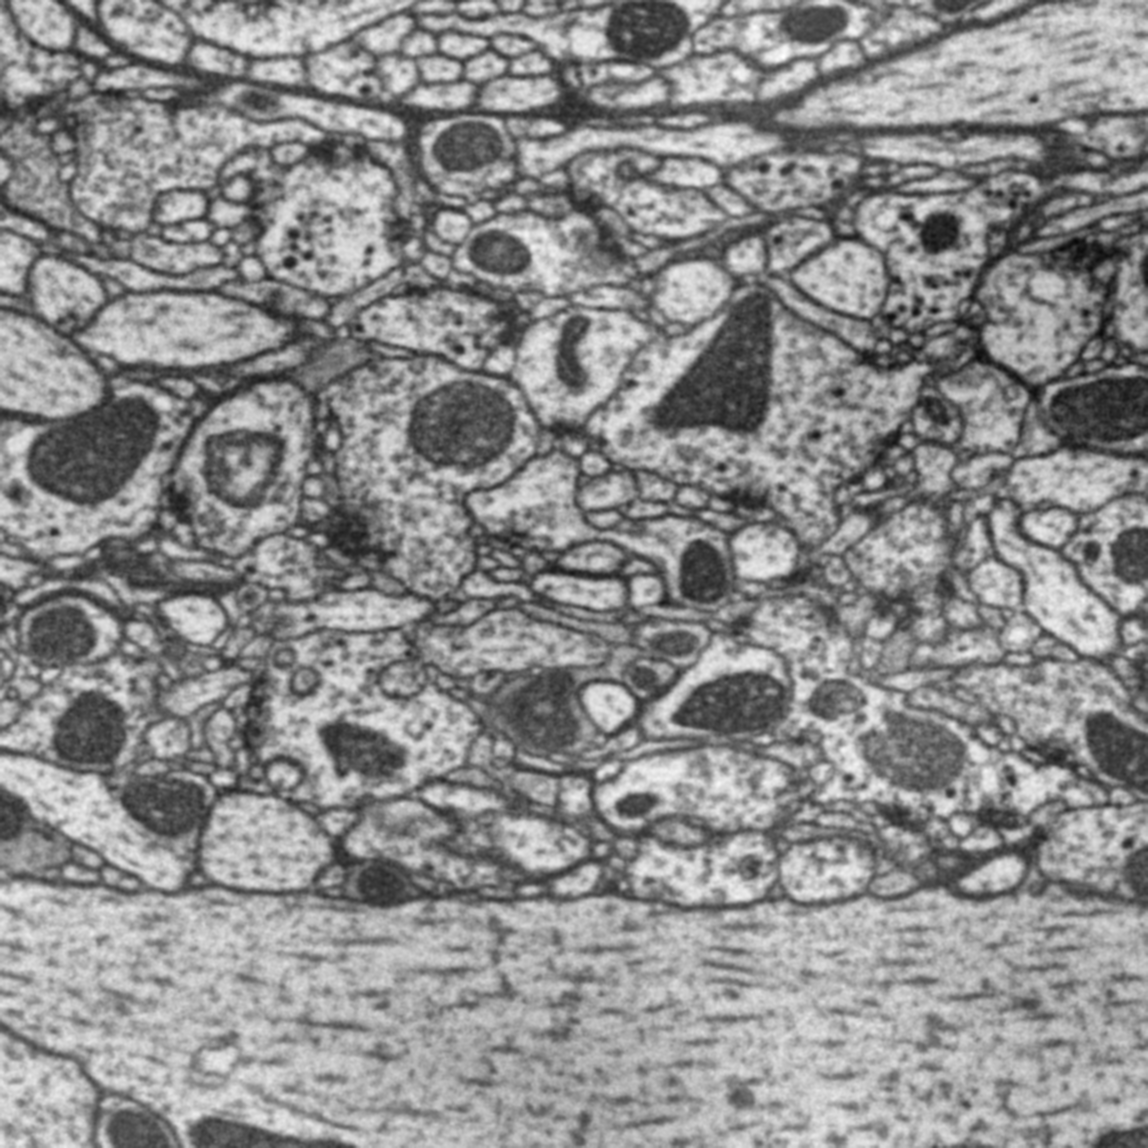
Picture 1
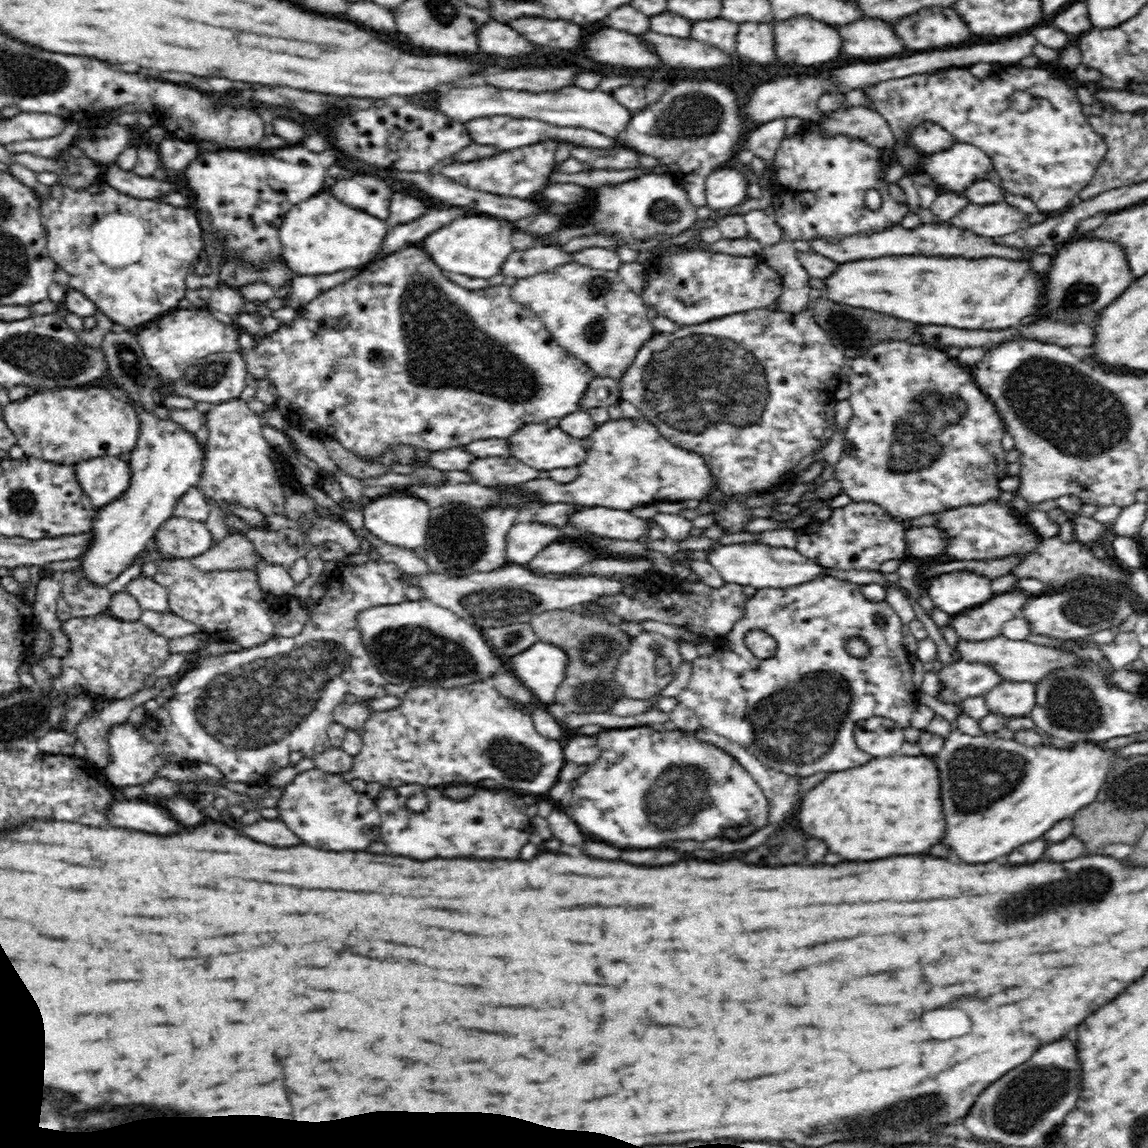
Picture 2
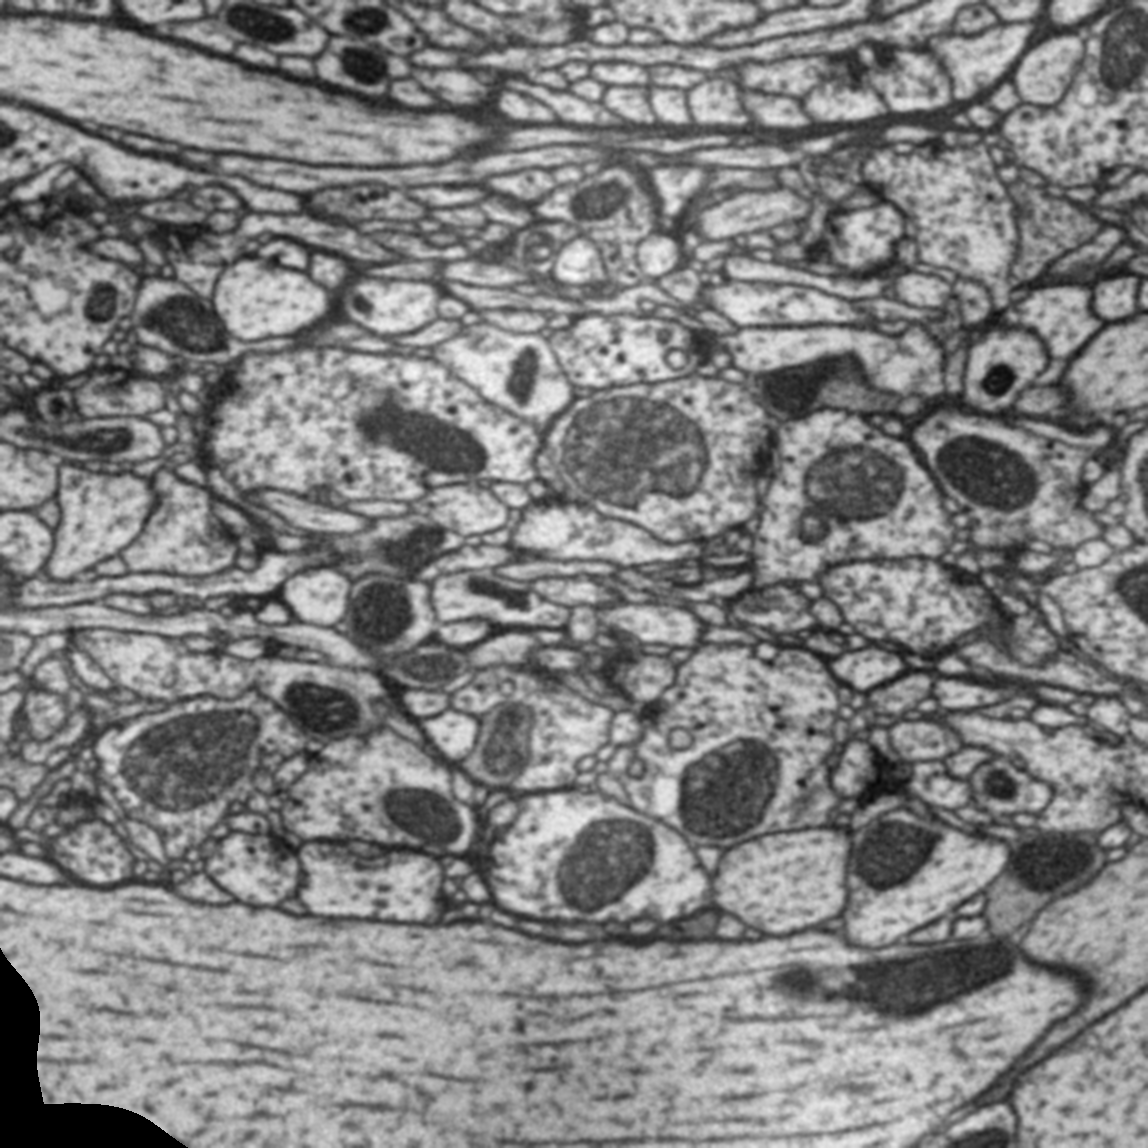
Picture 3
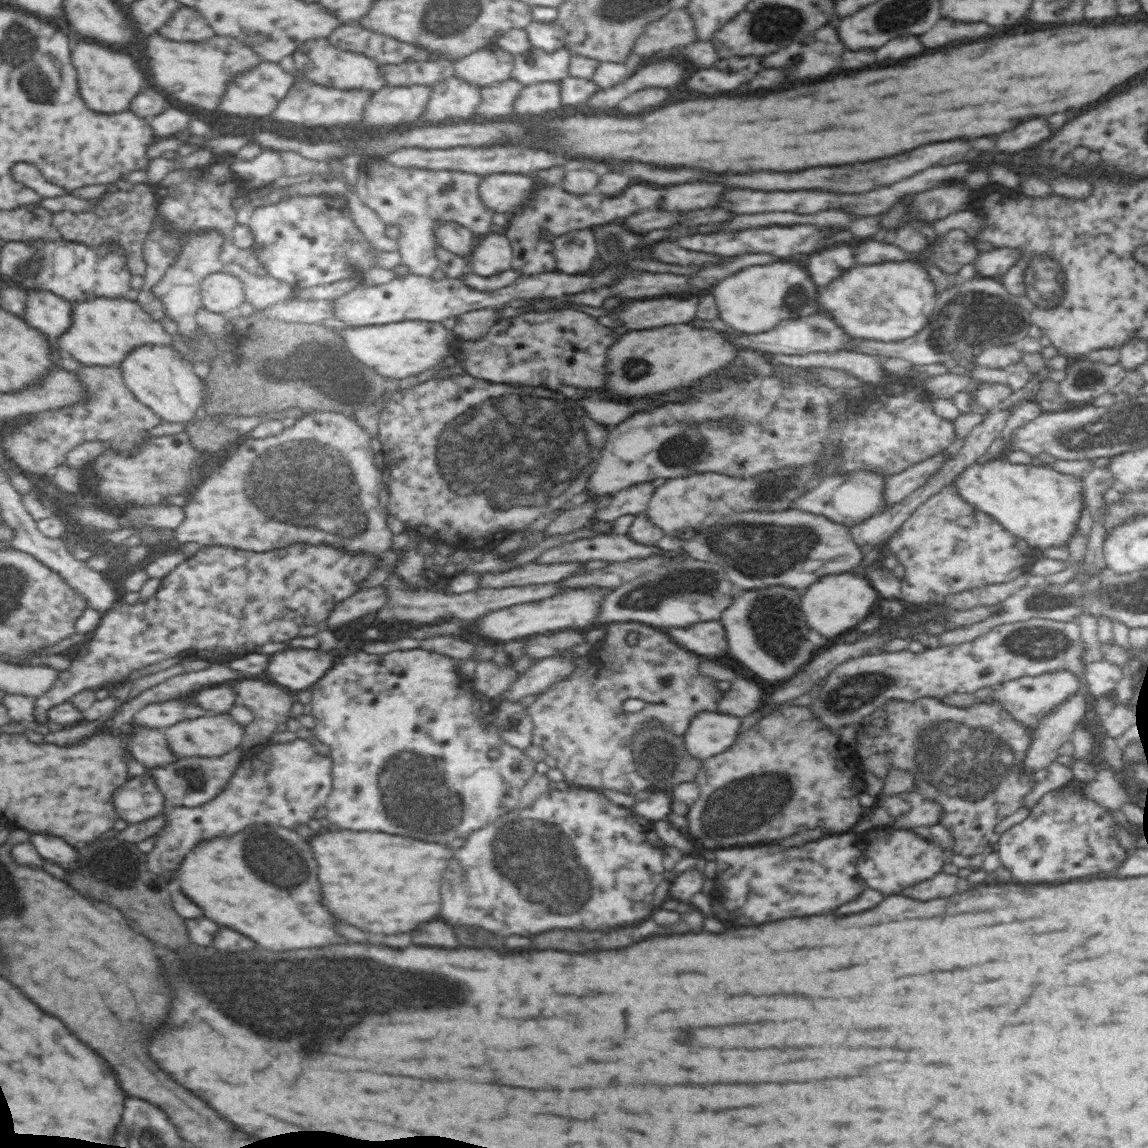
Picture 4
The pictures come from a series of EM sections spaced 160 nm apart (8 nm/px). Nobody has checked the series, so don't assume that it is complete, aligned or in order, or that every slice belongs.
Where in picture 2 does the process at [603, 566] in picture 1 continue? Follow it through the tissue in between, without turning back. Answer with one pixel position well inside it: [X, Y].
[616, 524]

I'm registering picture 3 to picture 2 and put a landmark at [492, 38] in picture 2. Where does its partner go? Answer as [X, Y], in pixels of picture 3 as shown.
[427, 103]

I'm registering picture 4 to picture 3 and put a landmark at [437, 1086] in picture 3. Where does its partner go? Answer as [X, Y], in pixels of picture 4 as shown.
[710, 1086]

